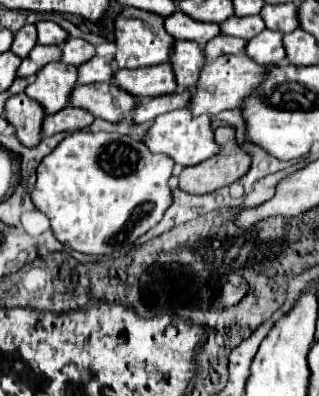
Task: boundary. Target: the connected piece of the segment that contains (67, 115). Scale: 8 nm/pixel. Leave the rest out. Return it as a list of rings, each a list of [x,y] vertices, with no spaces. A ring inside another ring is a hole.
[[[68,105],[68,107],[64,107],[62,111],[44,117],[42,135],[44,135],[44,137],[50,137],[50,135],[60,133],[60,131],[86,129],[86,127],[92,125],[92,121],[94,121],[94,117],[92,117],[88,111],[76,109],[76,107],[70,107],[70,105]]]

